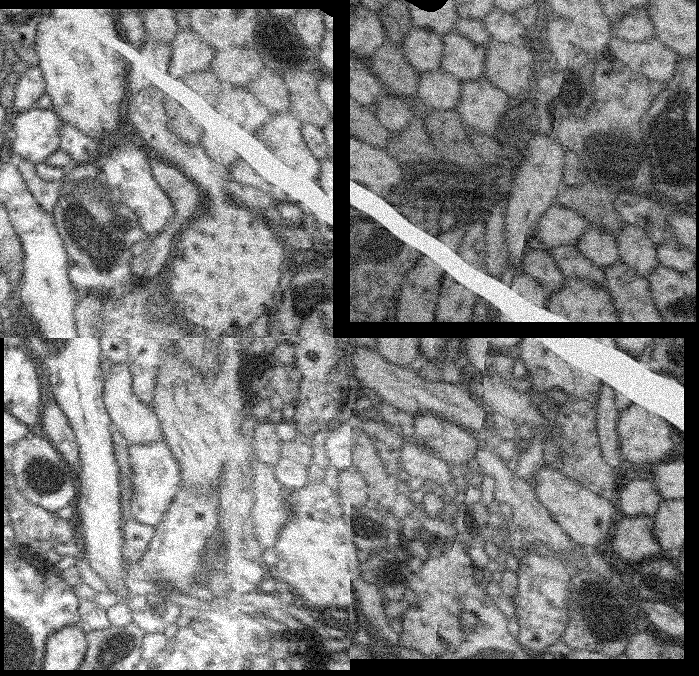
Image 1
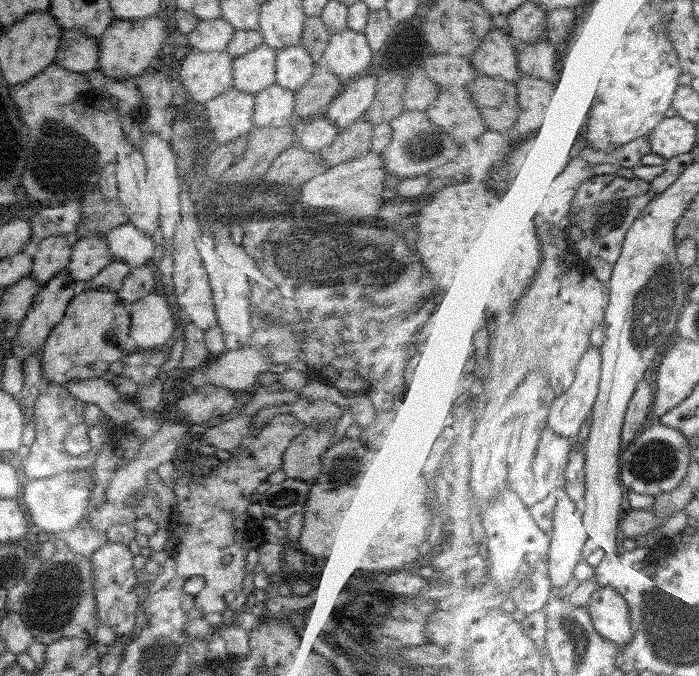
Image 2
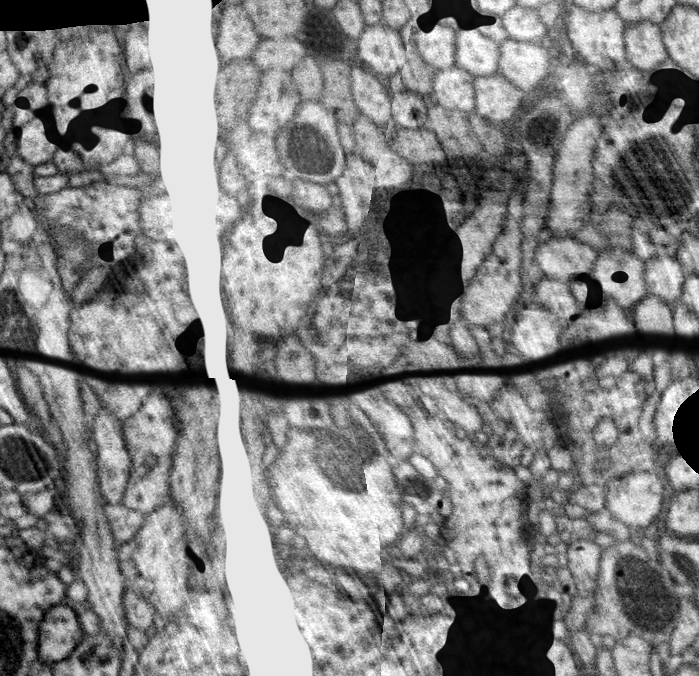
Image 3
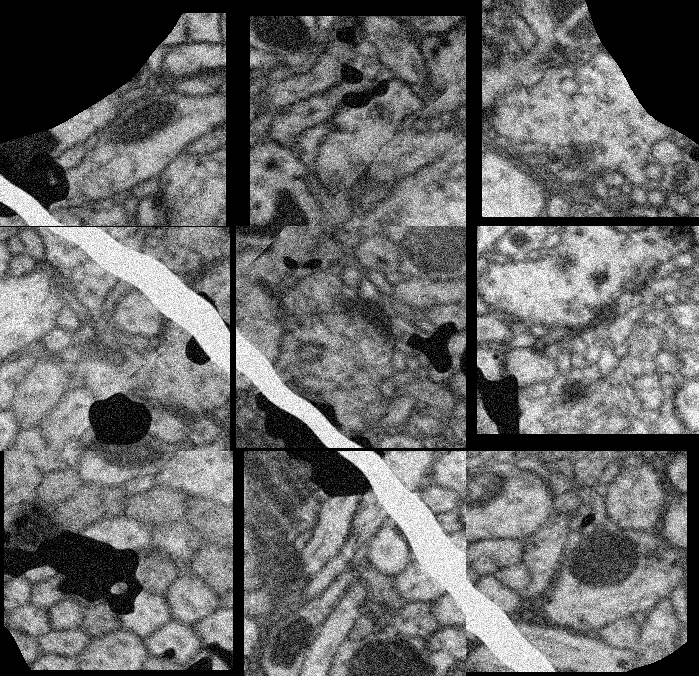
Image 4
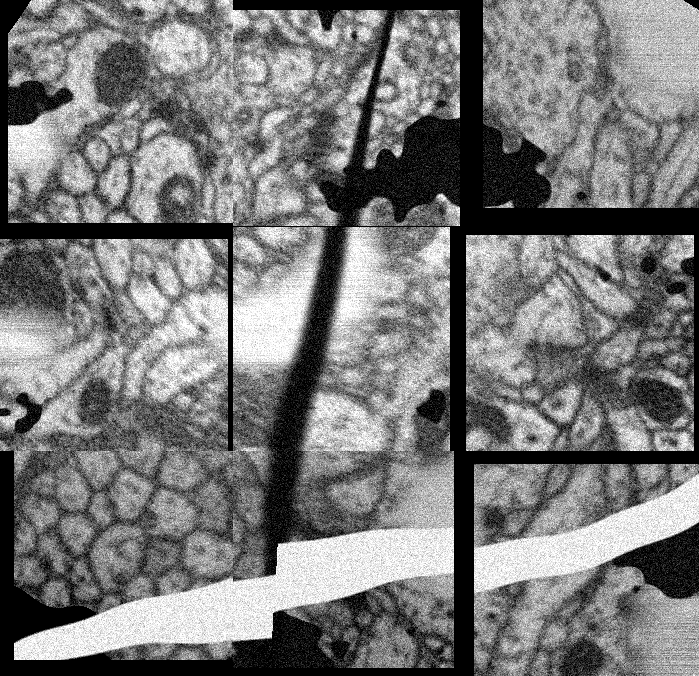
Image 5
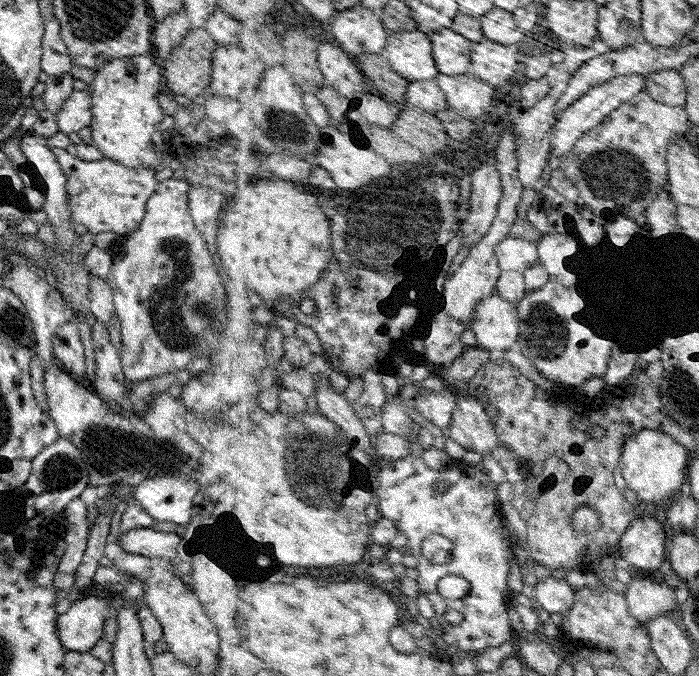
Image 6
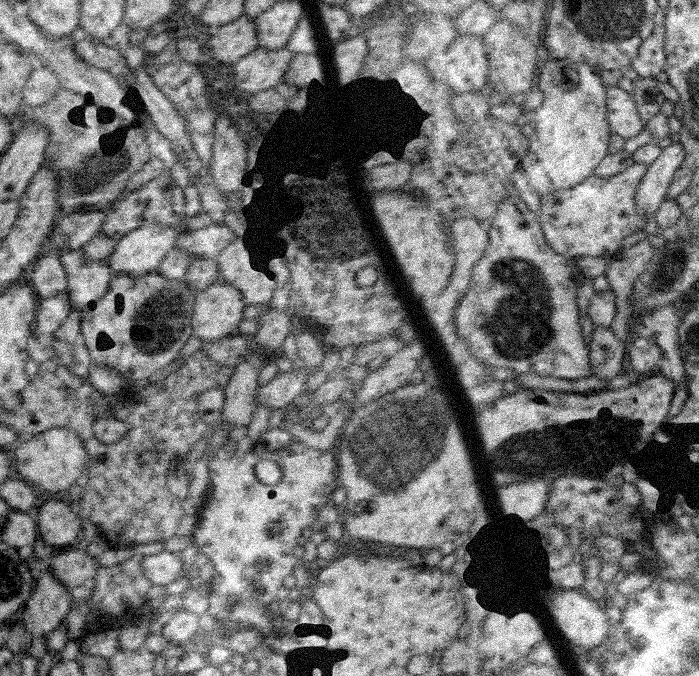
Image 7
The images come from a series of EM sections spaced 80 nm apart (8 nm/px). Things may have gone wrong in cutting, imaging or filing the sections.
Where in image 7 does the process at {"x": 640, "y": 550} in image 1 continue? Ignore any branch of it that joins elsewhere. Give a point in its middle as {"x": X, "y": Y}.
{"x": 19, "y": 530}

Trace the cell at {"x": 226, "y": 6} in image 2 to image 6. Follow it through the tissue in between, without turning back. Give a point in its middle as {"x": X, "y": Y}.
{"x": 478, "y": 2}

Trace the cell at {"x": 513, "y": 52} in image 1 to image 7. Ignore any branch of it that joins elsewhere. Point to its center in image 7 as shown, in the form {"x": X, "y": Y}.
{"x": 235, "y": 38}

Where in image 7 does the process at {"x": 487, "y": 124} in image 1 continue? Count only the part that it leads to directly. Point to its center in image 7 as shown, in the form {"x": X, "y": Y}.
{"x": 257, "y": 71}

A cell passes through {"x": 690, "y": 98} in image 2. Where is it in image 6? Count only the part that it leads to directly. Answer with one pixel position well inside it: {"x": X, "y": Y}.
{"x": 57, "y": 87}

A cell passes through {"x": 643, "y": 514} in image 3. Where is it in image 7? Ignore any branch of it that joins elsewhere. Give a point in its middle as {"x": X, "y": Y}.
{"x": 56, "y": 524}

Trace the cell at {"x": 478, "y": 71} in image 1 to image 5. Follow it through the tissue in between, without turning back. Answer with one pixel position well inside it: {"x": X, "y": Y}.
{"x": 130, "y": 491}

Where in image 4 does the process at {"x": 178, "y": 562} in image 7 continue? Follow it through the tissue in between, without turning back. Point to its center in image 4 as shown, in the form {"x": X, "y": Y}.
{"x": 694, "y": 317}

